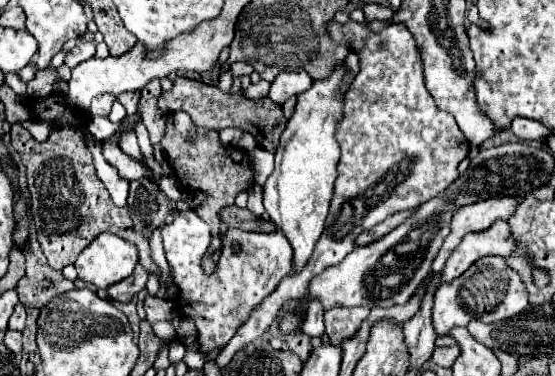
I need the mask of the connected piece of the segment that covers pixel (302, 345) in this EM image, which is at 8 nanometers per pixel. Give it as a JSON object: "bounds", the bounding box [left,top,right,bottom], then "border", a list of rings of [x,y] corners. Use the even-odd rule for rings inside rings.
{"bounds":[286,332,312,360],"border":[[[292,332],[292,334],[286,334],[286,344],[288,344],[288,350],[294,352],[300,360],[306,360],[312,352],[312,344],[310,344],[310,336],[306,336],[304,332]]]}

